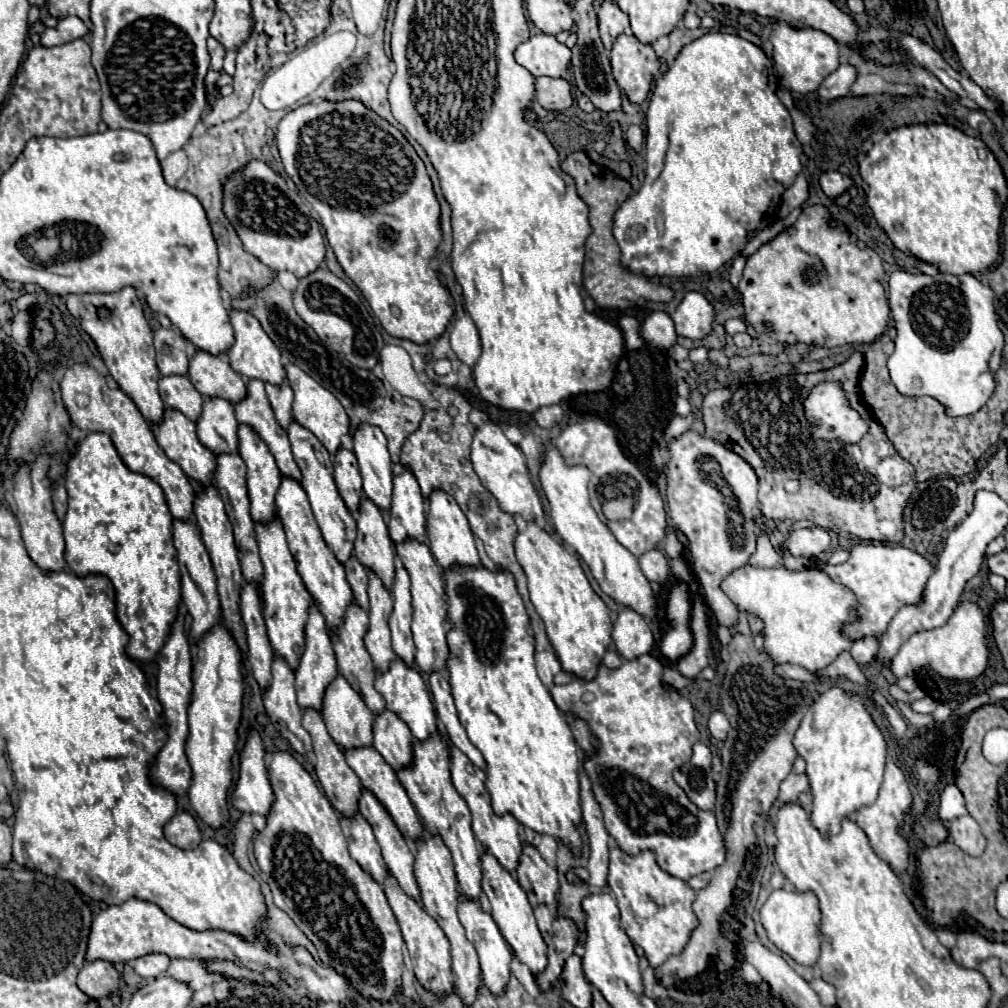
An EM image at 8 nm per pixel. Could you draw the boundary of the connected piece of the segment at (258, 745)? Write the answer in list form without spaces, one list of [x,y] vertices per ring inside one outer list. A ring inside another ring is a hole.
[[[252,730],[240,754],[240,776],[232,794],[232,806],[240,812],[268,816],[272,804],[274,792],[264,762],[264,746],[258,732]]]

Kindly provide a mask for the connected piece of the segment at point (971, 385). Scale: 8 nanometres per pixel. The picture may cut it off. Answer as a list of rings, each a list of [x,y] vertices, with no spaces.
[[[894,270],[890,274],[888,302],[898,330],[896,350],[888,358],[890,378],[902,396],[932,396],[952,416],[968,416],[978,412],[994,390],[994,372],[990,370],[990,356],[996,342],[1002,338],[998,328],[997,314],[994,312],[994,292],[976,280],[972,274],[944,274],[936,276],[910,274],[904,270]]]

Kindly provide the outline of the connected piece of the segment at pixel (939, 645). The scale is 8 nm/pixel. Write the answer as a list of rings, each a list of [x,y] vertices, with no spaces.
[[[964,602],[954,610],[946,626],[930,632],[914,634],[898,650],[896,658],[890,664],[890,670],[894,678],[904,678],[904,676],[912,676],[922,666],[934,666],[934,672],[938,672],[942,678],[974,680],[988,666],[988,648],[986,648],[984,630],[986,630],[986,622],[984,622],[982,610],[972,602]]]

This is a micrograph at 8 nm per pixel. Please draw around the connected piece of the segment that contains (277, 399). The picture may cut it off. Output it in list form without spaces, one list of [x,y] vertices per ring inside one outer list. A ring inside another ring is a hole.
[[[266,384],[266,394],[278,424],[286,430],[292,424],[292,388],[288,384],[282,384],[282,386]]]

